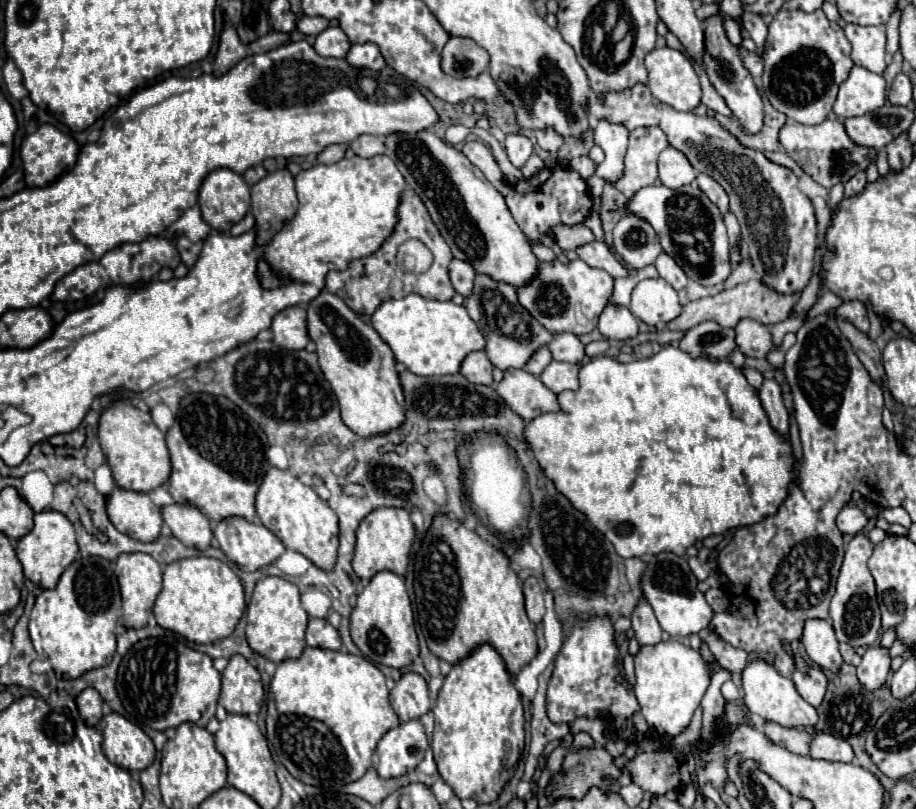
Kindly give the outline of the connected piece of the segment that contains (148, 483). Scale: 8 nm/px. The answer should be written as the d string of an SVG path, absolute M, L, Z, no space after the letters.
M120 400L102 412L98 438L106 462L112 468L116 486L134 492L152 492L168 482L172 466L166 440L164 434L152 424L150 412L140 412L130 404L130 400Z

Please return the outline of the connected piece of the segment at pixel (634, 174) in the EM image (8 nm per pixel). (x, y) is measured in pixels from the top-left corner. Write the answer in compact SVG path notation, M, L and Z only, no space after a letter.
M650 126L632 130L628 152L624 156L624 172L622 178L614 182L614 188L630 198L636 190L652 186L658 178L656 160L664 148L668 148L668 140L660 128Z

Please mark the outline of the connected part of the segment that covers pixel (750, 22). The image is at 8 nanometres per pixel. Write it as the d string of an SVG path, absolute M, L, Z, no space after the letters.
M750 12L745 13L743 16L743 24L750 32L751 37L758 46L758 49L763 51L768 33L768 27L762 20L761 16Z

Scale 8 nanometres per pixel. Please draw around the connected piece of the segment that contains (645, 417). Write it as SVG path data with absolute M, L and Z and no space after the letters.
M662 346L658 354L650 358L642 358L642 360L632 360L626 364L608 356L592 358L580 368L578 380L580 380L578 390L574 392L564 390L558 394L560 412L540 414L524 422L524 440L534 452L542 472L556 484L556 490L564 494L576 510L588 516L588 520L596 526L596 530L600 530L604 538L614 544L616 552L622 558L642 556L648 552L660 554L662 550L682 556L686 554L686 548L692 546L696 540L704 540L710 534L724 534L730 528L756 524L762 518L776 514L778 506L788 496L788 486L792 480L792 462L794 462L790 442L772 430L772 426L768 424L766 412L760 404L758 392L746 382L742 370L732 366L732 362L720 362L720 360L708 360L708 358L692 360L680 348Z

